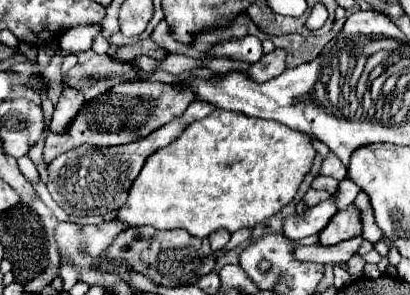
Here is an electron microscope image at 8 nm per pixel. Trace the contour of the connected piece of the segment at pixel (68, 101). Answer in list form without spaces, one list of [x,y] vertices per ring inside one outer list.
[[[68,83],[62,85],[64,91],[60,95],[60,101],[58,105],[54,107],[54,115],[52,115],[52,121],[50,121],[50,131],[54,133],[62,133],[64,127],[70,127],[70,123],[74,121],[74,117],[78,115],[78,111],[82,109],[84,105],[84,95],[80,91],[76,91],[74,87],[70,87]]]

